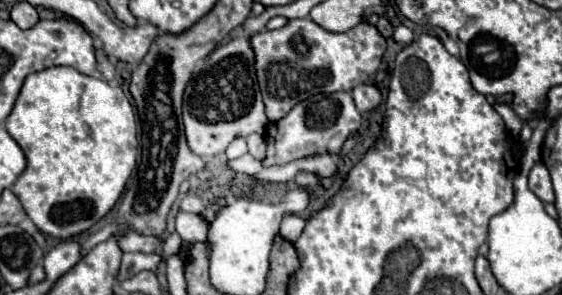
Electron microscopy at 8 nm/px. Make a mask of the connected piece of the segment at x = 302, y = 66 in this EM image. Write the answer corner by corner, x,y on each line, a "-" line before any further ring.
291,19
277,31
251,35
249,41
255,53
257,81
269,121
279,121
297,101
305,101
311,95
351,91
371,81
387,49
387,41
379,35
377,27
369,23
359,23
345,33
331,33
323,31
323,27
311,19

